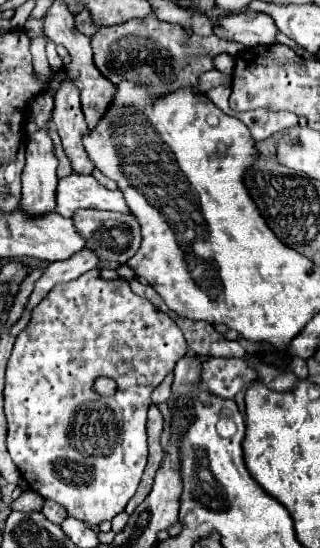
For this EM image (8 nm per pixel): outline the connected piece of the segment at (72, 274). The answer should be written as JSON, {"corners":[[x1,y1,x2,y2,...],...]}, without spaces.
{"corners":[[81,250,79,254,73,254,69,260,63,260,63,262,51,262,45,268,43,276,35,282,35,288,23,308,33,310,51,292,51,288,55,284,71,282,71,280,79,278,83,272,97,268,97,264,99,264,99,258,95,258,95,254,91,250]]}

